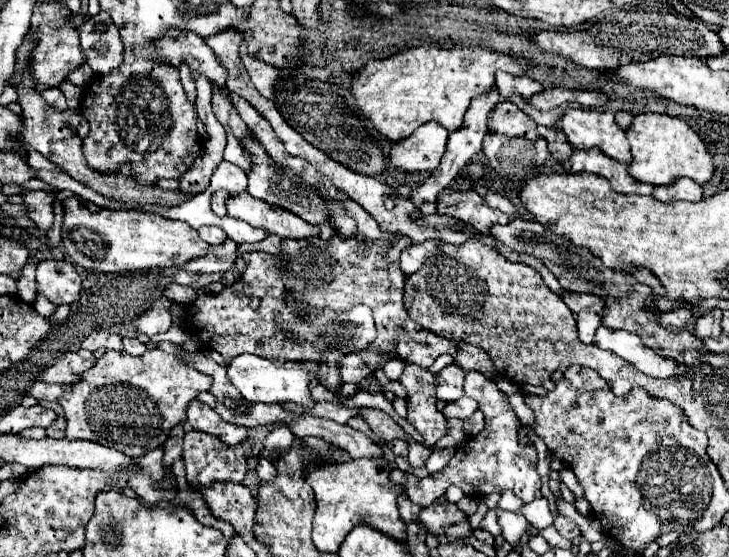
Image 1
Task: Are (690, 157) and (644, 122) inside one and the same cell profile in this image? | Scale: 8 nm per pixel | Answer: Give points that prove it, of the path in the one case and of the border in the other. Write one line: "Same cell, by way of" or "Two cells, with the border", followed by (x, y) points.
Same cell, by way of (669, 137)

